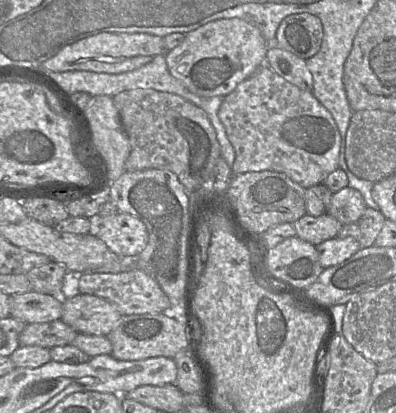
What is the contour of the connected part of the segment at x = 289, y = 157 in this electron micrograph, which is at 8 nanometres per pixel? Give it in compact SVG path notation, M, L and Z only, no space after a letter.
M266 64L224 97L218 116L235 150L234 175L270 170L280 172L304 188L323 183L339 167L341 135L331 113L312 92L305 91L275 73Z

